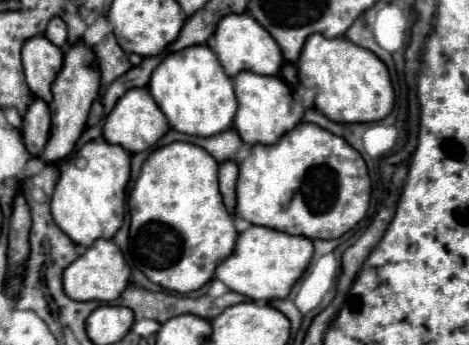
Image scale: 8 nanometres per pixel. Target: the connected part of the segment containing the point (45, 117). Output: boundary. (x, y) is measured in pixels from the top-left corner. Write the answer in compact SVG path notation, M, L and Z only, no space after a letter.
M35 99L31 103L31 107L27 109L27 113L23 117L23 125L21 125L23 143L33 157L41 155L41 151L45 149L45 145L49 141L49 129L51 129L49 107L45 101Z

